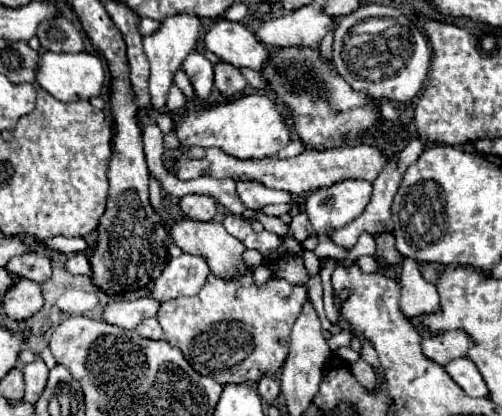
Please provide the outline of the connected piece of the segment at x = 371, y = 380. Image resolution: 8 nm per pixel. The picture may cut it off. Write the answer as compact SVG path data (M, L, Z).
M359 360L359 362L355 362L355 364L351 366L351 370L353 370L353 374L355 374L357 382L359 382L365 390L373 392L373 390L377 388L377 376L375 376L373 368L371 368L367 362Z

